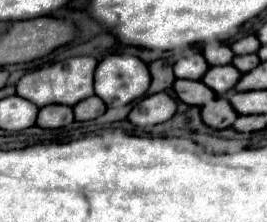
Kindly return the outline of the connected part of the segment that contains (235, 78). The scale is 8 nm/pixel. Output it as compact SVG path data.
M233 64L211 66L207 70L207 74L203 76L203 84L207 84L217 94L227 94L229 90L233 90L233 86L235 86L235 82L239 82L239 78L241 78L241 72L235 70Z

